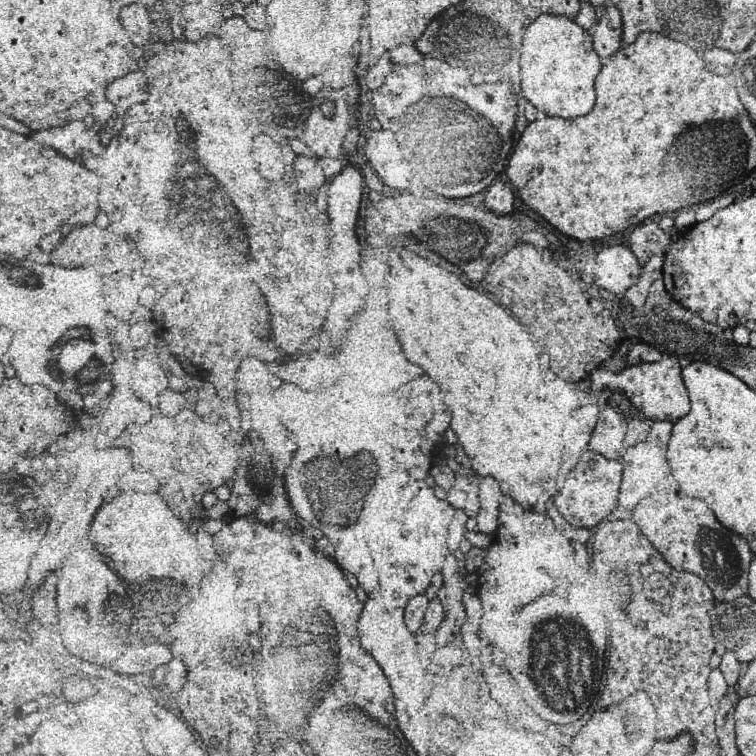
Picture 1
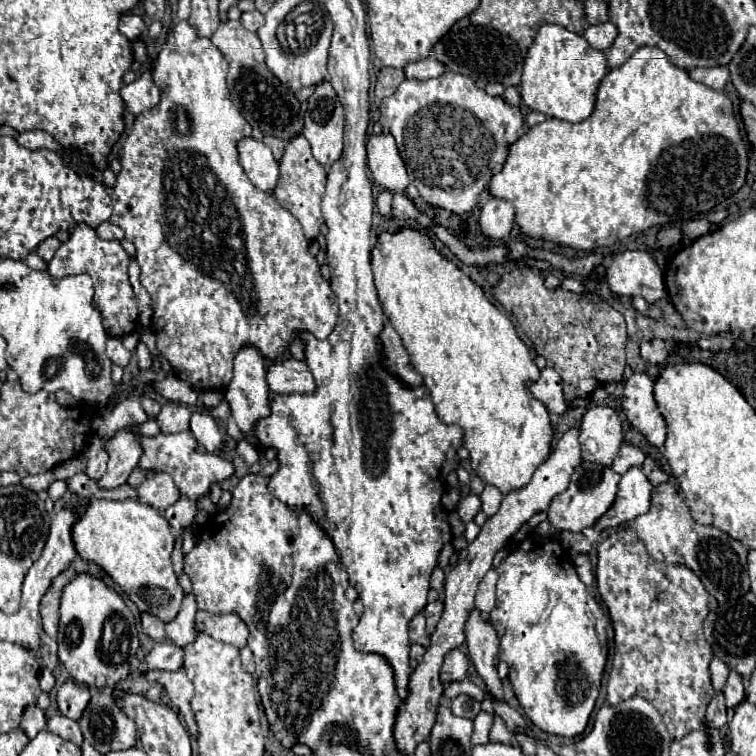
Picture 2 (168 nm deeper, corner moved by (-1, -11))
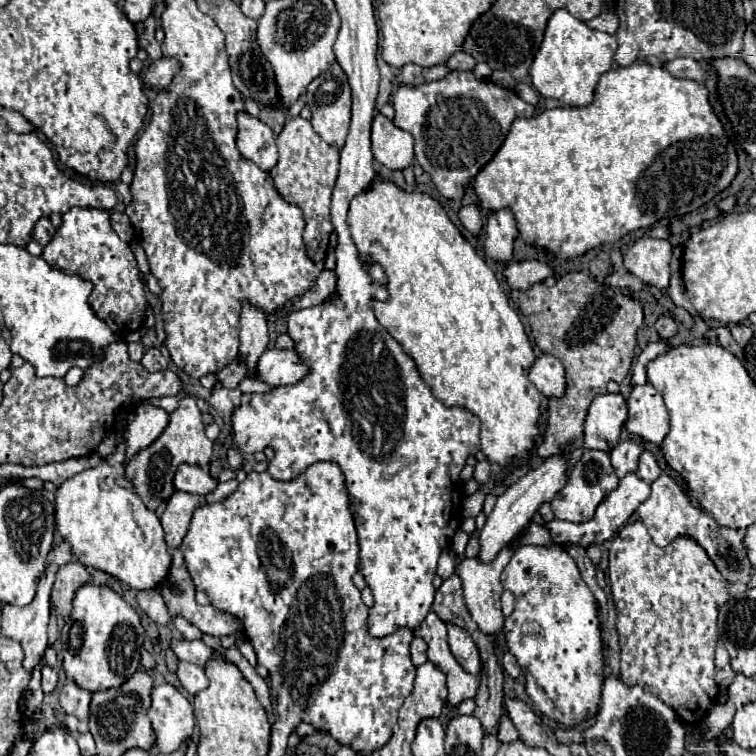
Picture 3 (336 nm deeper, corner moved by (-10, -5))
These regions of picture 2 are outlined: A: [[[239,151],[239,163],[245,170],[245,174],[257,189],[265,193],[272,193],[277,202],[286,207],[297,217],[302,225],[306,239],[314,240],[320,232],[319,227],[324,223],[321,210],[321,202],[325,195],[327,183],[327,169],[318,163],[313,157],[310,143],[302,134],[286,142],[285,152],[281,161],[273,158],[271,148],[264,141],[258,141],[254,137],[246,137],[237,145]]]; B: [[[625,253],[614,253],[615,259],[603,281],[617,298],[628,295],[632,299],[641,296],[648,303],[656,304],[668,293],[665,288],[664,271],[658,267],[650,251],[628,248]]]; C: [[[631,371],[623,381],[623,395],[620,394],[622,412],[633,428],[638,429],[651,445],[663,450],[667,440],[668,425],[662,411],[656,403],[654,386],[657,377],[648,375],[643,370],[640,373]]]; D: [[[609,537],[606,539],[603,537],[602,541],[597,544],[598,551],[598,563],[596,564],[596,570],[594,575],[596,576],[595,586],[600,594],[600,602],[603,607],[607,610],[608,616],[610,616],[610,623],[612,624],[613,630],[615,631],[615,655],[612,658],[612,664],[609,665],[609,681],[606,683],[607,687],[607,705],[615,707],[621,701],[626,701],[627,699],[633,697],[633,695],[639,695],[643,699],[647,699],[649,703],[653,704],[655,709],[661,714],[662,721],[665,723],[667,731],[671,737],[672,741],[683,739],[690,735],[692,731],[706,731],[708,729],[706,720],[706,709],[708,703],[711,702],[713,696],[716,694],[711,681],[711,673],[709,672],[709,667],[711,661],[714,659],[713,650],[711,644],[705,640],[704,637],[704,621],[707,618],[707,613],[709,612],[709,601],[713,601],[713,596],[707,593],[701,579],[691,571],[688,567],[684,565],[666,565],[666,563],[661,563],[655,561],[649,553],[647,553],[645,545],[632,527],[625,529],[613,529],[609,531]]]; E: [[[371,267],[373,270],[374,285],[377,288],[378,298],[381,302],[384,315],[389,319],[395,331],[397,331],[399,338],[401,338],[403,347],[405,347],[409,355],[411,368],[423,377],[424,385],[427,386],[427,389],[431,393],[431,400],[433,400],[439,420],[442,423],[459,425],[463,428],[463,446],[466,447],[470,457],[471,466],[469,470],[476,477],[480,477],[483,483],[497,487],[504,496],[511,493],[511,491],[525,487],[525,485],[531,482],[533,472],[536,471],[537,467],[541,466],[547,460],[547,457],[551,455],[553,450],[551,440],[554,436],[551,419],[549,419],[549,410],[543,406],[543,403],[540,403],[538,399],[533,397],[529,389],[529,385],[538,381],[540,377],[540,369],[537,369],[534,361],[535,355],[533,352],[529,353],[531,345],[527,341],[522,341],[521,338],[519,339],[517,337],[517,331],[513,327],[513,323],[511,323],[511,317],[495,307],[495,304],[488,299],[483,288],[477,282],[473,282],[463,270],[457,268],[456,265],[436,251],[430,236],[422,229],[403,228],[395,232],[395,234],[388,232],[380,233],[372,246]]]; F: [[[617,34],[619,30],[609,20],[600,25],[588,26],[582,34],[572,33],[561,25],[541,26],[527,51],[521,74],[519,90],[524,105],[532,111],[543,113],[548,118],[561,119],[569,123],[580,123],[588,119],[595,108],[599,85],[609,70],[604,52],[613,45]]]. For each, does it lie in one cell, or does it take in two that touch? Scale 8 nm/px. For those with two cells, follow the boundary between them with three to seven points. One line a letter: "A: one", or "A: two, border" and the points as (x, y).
A: two, border (280, 162), (278, 165), (278, 180), (272, 190), (272, 194)
B: one
C: one
D: one
E: one
F: two, border (582, 33), (582, 36), (591, 47), (604, 51)

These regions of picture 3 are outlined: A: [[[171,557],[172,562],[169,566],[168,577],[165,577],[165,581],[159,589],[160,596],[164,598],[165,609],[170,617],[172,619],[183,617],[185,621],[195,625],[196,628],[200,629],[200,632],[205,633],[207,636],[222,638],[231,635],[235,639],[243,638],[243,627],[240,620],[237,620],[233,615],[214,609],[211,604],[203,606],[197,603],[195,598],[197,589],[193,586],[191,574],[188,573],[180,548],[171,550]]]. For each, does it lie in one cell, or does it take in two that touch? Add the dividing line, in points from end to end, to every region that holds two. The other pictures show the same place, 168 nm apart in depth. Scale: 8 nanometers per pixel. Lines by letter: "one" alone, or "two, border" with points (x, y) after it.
A: one

